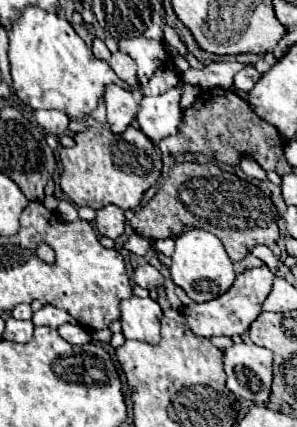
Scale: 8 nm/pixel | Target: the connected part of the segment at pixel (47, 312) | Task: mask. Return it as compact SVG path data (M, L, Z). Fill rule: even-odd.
M43 305L39 311L33 313L33 323L35 323L35 325L59 327L59 325L63 325L63 323L67 323L67 321L73 323L71 315L69 315L67 311L61 311L61 309L53 307L53 305Z

